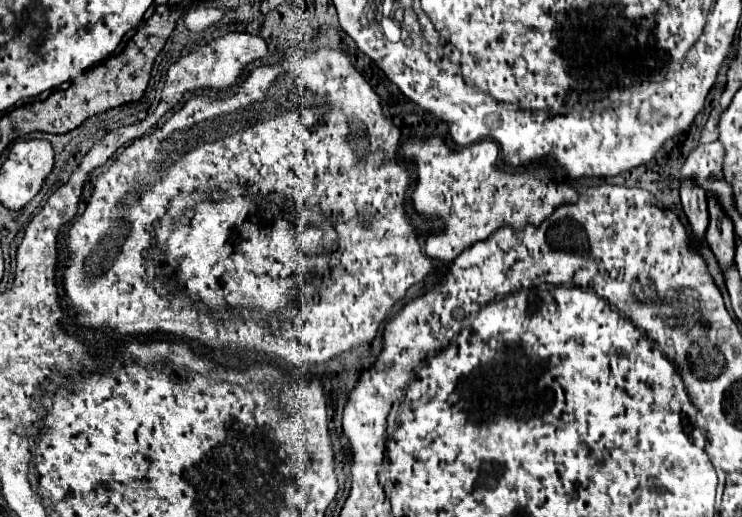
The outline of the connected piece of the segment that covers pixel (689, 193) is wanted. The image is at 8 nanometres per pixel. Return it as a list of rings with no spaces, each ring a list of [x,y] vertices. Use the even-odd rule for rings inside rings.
[[[690,180],[682,182],[680,198],[682,198],[682,210],[684,210],[690,230],[692,230],[692,238],[696,242],[702,242],[704,234],[706,234],[706,226],[708,226],[708,198]]]

